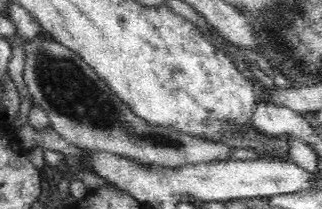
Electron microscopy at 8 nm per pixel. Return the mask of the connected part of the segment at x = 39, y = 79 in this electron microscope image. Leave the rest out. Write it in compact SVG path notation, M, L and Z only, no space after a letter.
M43 32L37 34L32 40L24 43L24 50L24 83L32 95L35 105L47 112L53 130L73 146L87 152L115 153L135 160L139 164L156 164L167 168L232 161L230 156L234 153L235 147L202 141L162 125L151 125L137 117L77 52L56 42L51 34Z

